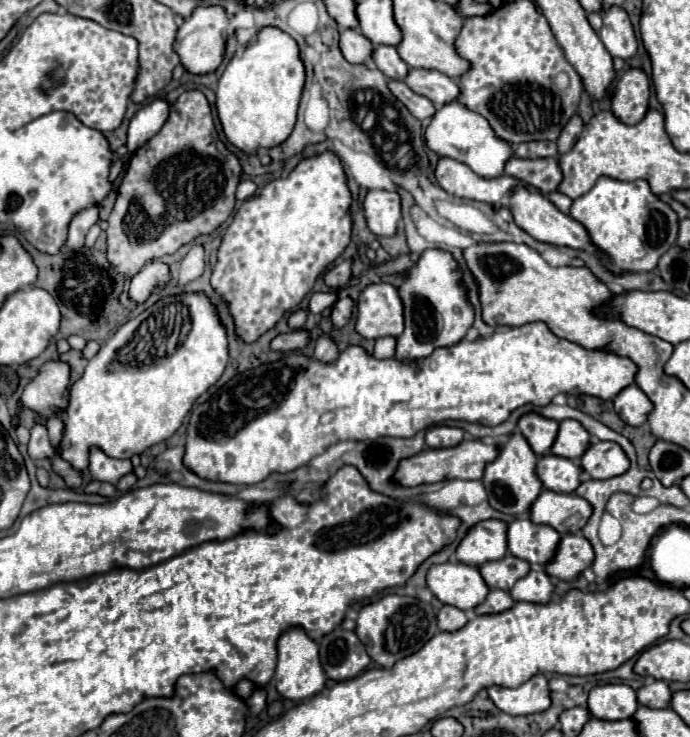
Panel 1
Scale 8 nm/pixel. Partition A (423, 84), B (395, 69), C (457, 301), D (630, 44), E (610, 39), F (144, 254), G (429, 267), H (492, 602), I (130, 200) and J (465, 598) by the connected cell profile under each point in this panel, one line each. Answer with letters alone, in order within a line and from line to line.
A
B
C G
D E
F I
H
J

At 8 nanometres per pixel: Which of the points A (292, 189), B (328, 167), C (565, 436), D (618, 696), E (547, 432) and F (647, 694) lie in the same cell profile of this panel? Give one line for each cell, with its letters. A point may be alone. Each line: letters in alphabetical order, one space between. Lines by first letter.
A B
C
D
E
F

